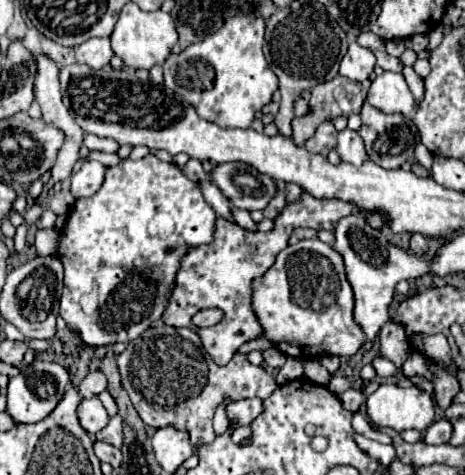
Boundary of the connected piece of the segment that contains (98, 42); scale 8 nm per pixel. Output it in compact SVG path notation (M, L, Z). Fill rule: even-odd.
M90 38L88 42L80 44L74 50L76 50L78 64L86 64L90 68L104 68L114 54L110 50L110 40L108 38Z

